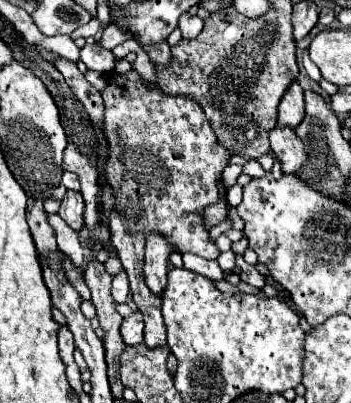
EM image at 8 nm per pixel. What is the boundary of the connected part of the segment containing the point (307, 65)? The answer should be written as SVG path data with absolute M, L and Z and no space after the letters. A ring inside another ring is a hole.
M305 51L303 53L302 65L309 77L313 79L315 82L319 83L322 79L322 75L318 67L313 63L313 61L311 61L308 51Z

